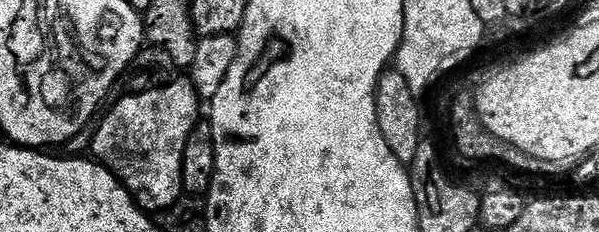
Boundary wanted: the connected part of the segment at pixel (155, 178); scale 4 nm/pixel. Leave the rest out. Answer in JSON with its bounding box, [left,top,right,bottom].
[90,79,201,211]

